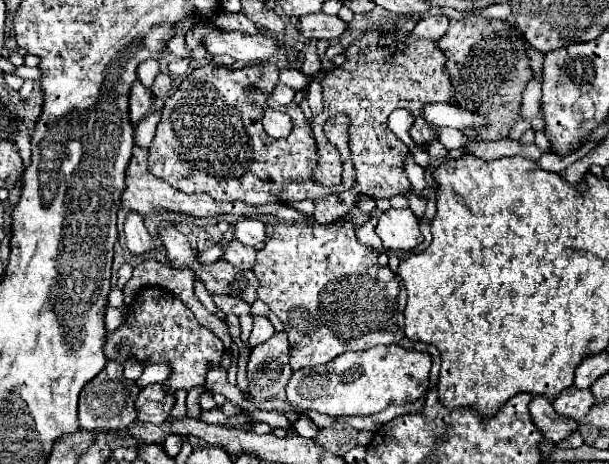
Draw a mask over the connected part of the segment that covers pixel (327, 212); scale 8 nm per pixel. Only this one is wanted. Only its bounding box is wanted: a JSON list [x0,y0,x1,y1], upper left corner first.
[312,29,452,223]

